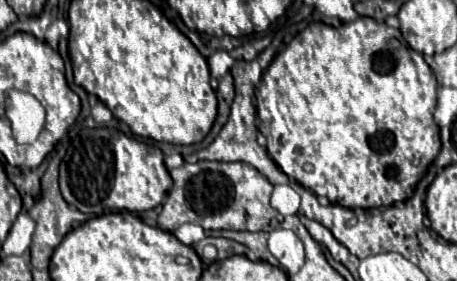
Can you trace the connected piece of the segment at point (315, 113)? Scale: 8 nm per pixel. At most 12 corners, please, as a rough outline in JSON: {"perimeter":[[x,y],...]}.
{"perimeter":[[370,17],[264,71],[280,169],[348,209],[412,197],[437,80]]}

